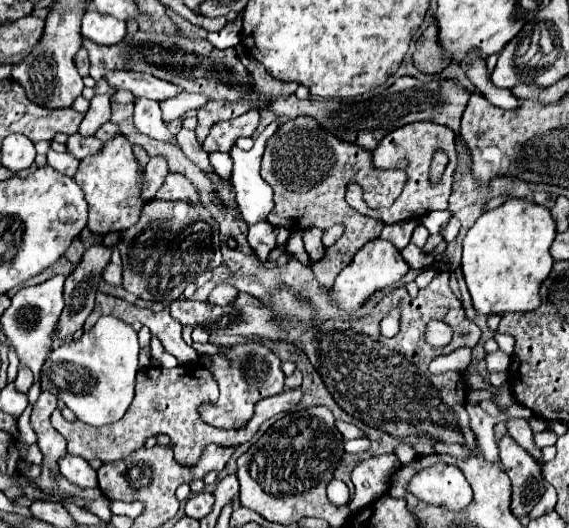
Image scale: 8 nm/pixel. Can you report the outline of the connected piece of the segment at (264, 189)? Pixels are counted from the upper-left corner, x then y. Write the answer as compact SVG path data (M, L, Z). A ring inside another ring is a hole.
M273 120L255 140L255 146L249 152L239 150L237 146L231 148L233 158L233 176L231 182L237 192L237 206L241 210L243 220L253 226L257 222L263 222L267 214L273 210L273 188L261 178L259 166L261 166L261 154L265 150L265 142L277 132L277 124L281 120Z

